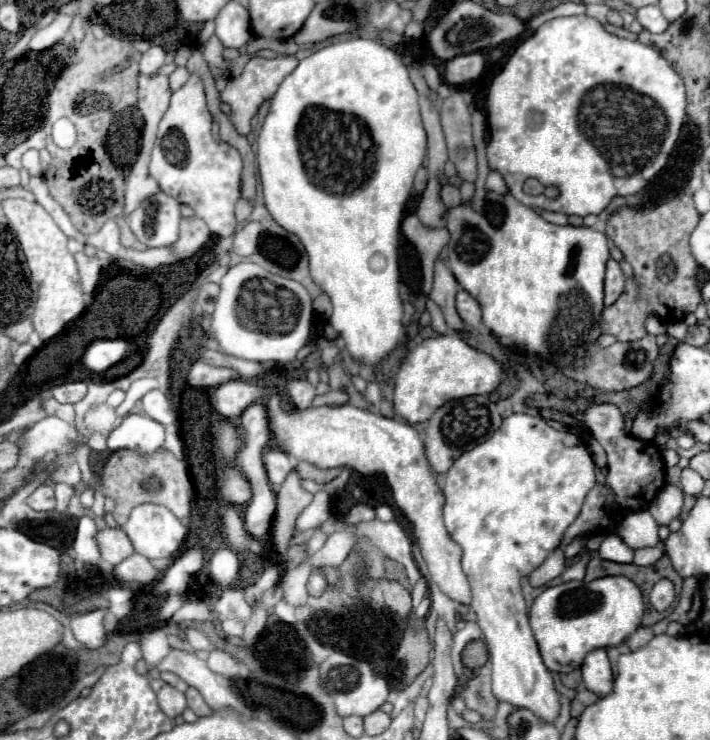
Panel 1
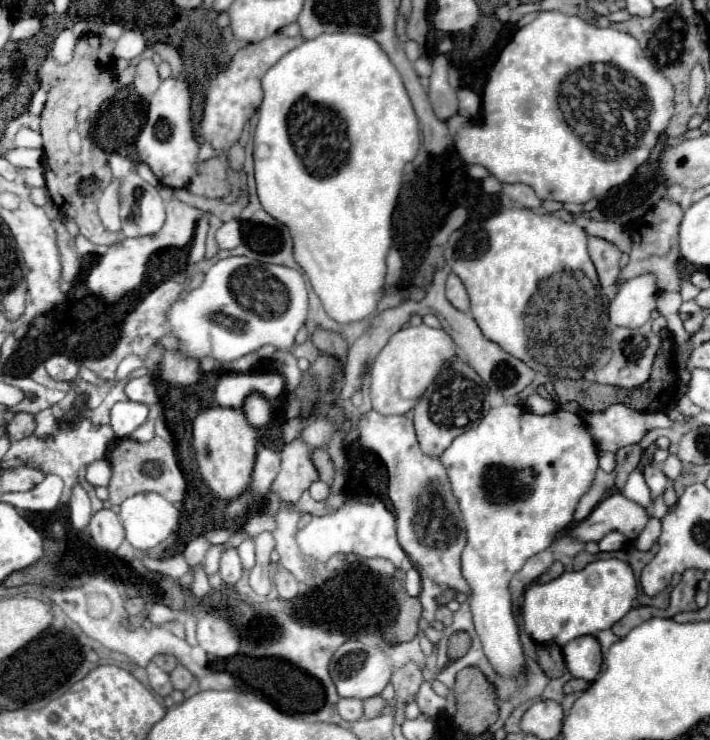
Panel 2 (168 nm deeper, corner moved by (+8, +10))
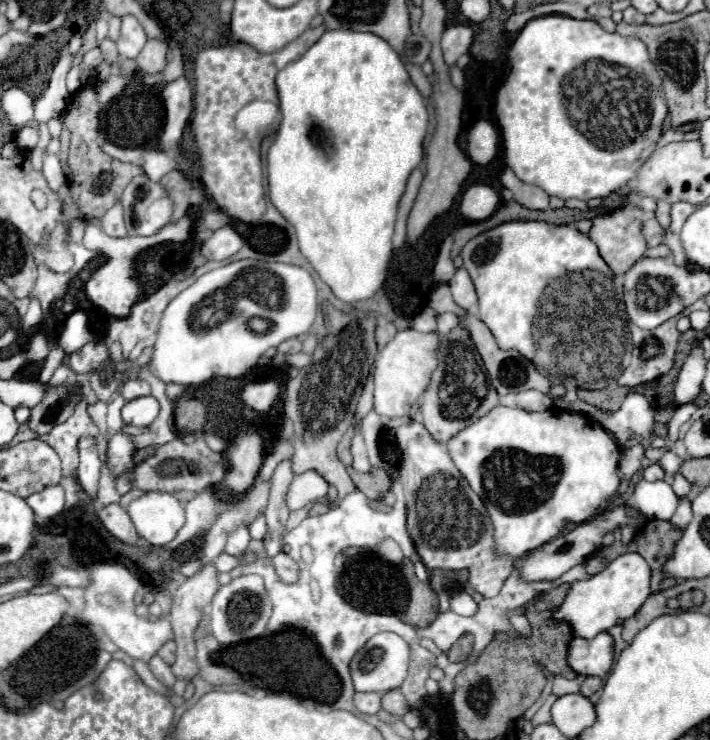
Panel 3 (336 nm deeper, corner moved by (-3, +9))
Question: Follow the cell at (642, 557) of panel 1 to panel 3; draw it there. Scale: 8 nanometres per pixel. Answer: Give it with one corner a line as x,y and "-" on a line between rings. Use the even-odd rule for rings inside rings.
682,499
680,501
680,505
678,505
678,509
676,509
676,513
672,515
672,519
670,519
670,523
676,527
676,529
684,529
688,523
690,523
690,519
692,519
692,509
690,509
690,501
686,501
686,499

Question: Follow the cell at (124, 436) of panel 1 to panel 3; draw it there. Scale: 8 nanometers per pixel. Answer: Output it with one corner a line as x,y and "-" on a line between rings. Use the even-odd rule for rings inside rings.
148,395
148,397
138,397
134,401
128,401
122,409
122,419
126,425
134,427
148,427
156,415
158,415
158,401

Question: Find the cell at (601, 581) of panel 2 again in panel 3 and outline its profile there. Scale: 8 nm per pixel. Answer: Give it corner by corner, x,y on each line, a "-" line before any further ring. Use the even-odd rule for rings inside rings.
626,553
614,559
604,571
584,581
574,581
560,607
552,611
556,621
564,621
572,627
576,637
592,639
614,625
622,625
632,617
650,595
650,567
638,553

